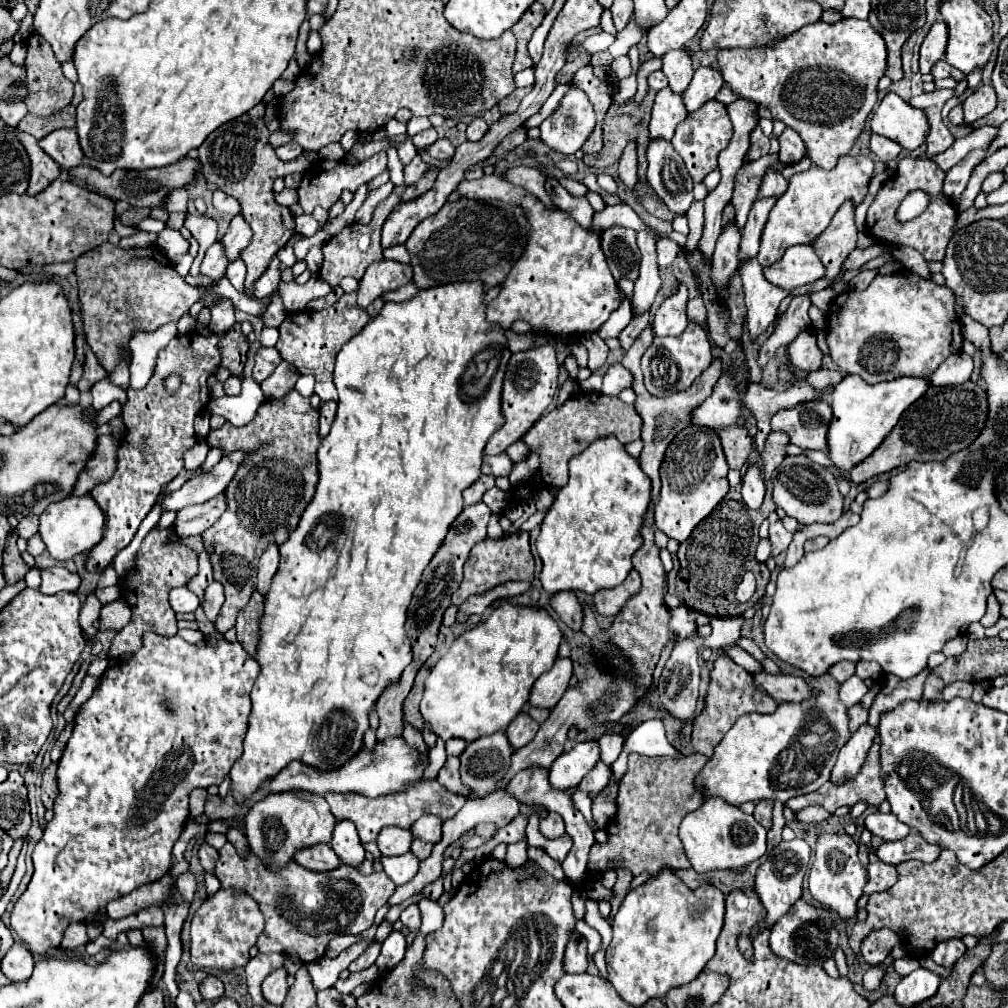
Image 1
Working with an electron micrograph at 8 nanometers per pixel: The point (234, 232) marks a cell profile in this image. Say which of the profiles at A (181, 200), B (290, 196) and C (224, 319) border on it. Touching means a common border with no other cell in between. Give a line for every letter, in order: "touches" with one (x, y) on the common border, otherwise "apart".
A: apart
B: apart
C: apart

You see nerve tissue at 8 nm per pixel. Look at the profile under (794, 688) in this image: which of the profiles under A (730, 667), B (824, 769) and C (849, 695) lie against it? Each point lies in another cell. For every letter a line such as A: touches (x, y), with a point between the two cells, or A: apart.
A: touches (763, 689)
B: touches (802, 700)
C: apart

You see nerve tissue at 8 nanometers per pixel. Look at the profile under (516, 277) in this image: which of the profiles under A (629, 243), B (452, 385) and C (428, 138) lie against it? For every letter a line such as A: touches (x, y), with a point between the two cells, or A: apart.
A: touches (605, 259)
B: touches (493, 322)
C: apart

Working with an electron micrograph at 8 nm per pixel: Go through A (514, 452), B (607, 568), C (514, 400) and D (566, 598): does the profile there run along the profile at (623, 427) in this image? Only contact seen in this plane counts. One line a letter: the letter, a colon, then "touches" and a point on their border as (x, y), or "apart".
A: touches (526, 446)
B: touches (584, 449)
C: touches (530, 428)
D: apart

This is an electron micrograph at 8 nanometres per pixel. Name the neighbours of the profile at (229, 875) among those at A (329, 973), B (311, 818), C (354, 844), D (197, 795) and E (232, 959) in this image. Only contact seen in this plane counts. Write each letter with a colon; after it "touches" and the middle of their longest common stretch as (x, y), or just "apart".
A: touches (314, 961)
B: touches (267, 863)
C: touches (348, 864)
D: apart
E: touches (254, 901)

